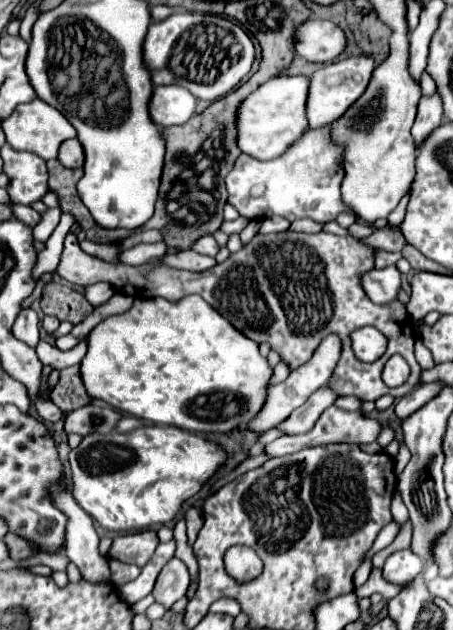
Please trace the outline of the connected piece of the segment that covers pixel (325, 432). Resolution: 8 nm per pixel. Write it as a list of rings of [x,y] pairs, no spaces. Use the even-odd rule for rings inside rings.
[[[336,405],[328,407],[320,419],[316,421],[314,429],[304,433],[304,435],[288,435],[288,437],[280,437],[276,439],[274,443],[266,445],[266,453],[270,453],[272,457],[284,457],[284,455],[290,455],[290,453],[296,453],[300,449],[306,449],[306,447],[318,447],[318,445],[330,445],[330,443],[374,443],[376,437],[380,433],[380,423],[376,419],[370,419],[358,411],[344,411],[344,409],[338,409]]]

